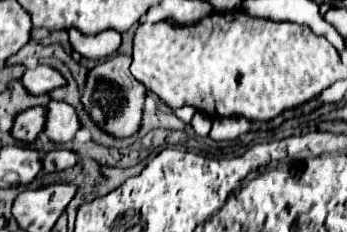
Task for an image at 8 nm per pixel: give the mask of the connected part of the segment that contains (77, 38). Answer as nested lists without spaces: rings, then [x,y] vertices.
[[[69,29],[69,41],[85,59],[105,59],[113,55],[121,45],[121,35],[107,29],[97,35],[83,35],[77,29]]]

